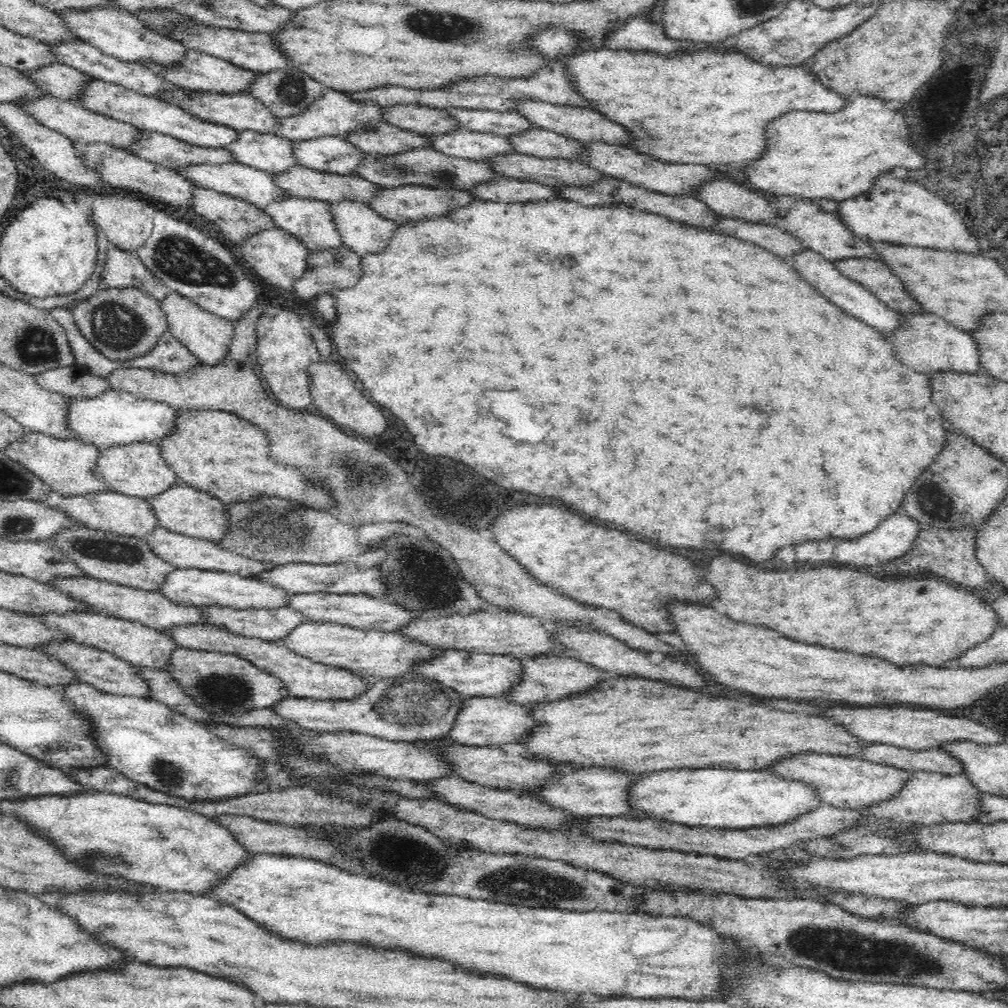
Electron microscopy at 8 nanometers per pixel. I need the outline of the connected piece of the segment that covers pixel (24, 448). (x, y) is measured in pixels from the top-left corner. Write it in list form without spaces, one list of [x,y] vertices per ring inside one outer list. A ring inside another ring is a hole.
[[[30,433],[29,438],[4,451],[20,461],[32,473],[43,478],[56,493],[68,497],[88,496],[108,492],[111,486],[107,478],[97,470],[103,448],[76,440],[60,440],[41,433]]]

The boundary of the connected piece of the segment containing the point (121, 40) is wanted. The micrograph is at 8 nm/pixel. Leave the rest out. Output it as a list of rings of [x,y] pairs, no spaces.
[[[113,5],[87,9],[64,9],[57,13],[64,27],[68,28],[74,37],[99,48],[104,54],[115,56],[123,61],[141,62],[142,59],[152,59],[169,65],[179,61],[188,52],[174,39],[147,28],[136,15],[131,15]]]

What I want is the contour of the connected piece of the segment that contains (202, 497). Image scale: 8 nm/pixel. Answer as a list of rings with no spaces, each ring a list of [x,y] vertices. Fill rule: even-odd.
[[[186,484],[174,486],[159,497],[148,498],[155,506],[160,526],[189,537],[206,539],[216,544],[230,534],[232,528],[229,506],[214,495],[198,490]]]

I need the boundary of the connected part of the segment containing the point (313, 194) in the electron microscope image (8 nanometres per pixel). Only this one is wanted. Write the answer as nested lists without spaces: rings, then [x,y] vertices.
[[[298,164],[291,166],[284,172],[270,174],[276,188],[283,190],[288,197],[302,199],[316,199],[329,203],[339,200],[352,199],[367,204],[369,198],[376,194],[376,190],[382,189],[380,186],[371,184],[367,180],[362,180],[357,174],[340,175],[335,173],[320,172],[300,166]]]

